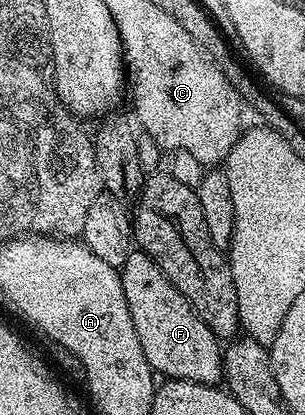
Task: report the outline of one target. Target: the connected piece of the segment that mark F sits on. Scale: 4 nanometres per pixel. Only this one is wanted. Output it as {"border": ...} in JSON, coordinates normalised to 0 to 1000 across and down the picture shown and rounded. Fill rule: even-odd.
{"border":[[[433,602],[430,617],[390,653],[397,696],[410,696],[410,735],[423,735],[423,764],[436,764],[436,793],[449,793],[449,822],[462,822],[462,841],[475,851],[475,870],[489,870],[498,896],[548,913],[616,913],[649,923],[715,925],[731,911],[731,851],[721,819],[659,773],[659,764],[580,706],[580,696],[528,658],[528,648],[472,605]]]}

